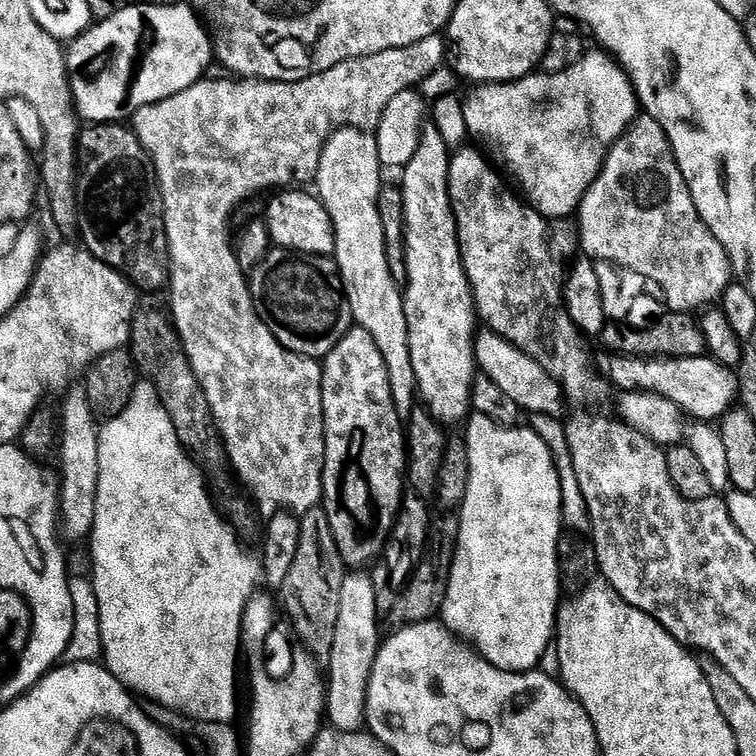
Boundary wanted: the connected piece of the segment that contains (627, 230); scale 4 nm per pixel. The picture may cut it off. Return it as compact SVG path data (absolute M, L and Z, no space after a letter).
M647 114L641 115L628 131L616 141L604 157L604 167L596 180L588 187L588 192L580 202L578 217L578 244L580 248L588 244L583 255L588 257L592 248L602 255L602 261L622 270L625 264L632 264L629 272L637 272L647 278L655 287L660 287L668 295L671 307L676 310L693 310L703 304L712 304L723 297L728 285L733 283L732 263L718 238L702 222L694 206L690 192L684 192L686 178L678 166L671 142L664 128Z

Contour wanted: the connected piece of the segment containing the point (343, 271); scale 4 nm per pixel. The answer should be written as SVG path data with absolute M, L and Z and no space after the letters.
M341 128L339 132L332 133L332 137L324 146L320 171L315 176L314 184L320 187L318 189L319 198L334 222L336 231L334 259L340 273L340 282L344 286L344 294L350 302L353 321L373 335L374 342L377 343L378 350L382 352L382 358L386 362L390 388L393 391L394 404L398 414L403 418L408 418L412 412L412 403L417 403L418 393L414 378L414 362L410 358L408 323L406 322L402 288L390 274L390 262L386 258L386 238L382 230L382 218L378 214L378 198L382 180L376 177L376 172L380 168L382 165L375 135L358 128Z

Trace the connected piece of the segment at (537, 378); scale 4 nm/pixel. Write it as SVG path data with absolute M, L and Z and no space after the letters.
M483 329L475 340L476 363L482 374L496 382L499 388L519 406L530 414L541 414L559 419L564 412L563 389L560 383L545 368L545 365L531 353L521 351L512 343L497 335L493 330Z

